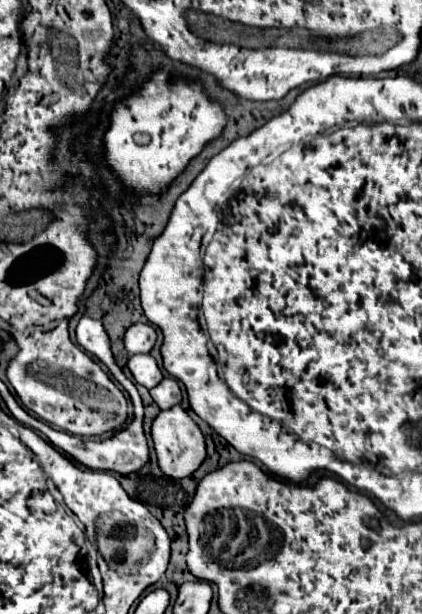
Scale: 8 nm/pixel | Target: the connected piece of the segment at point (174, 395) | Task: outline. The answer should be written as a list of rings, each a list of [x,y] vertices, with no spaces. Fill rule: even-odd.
[[[163,379],[149,393],[151,393],[153,401],[159,405],[159,409],[169,409],[169,407],[181,403],[181,389],[175,379]]]

